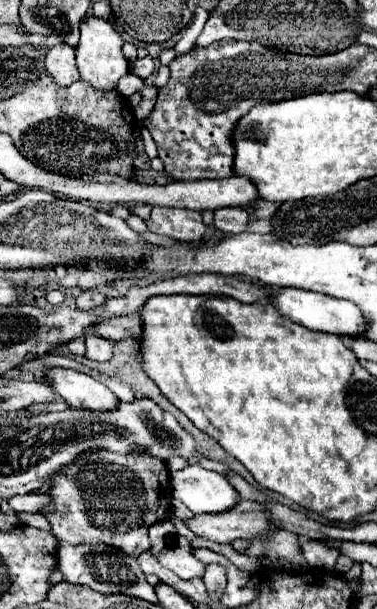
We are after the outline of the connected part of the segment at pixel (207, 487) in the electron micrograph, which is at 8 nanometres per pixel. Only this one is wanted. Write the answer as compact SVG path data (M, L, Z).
M198 464L170 472L170 490L172 496L182 500L194 514L224 512L238 502L236 490L222 474Z

